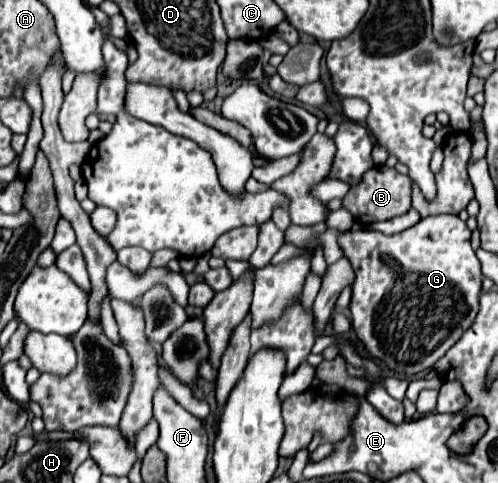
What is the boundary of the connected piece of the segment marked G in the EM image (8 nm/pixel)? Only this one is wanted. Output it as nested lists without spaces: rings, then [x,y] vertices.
[[[436,215],[436,217],[426,217],[420,219],[414,227],[396,233],[396,235],[382,235],[378,231],[372,229],[364,229],[364,233],[352,233],[352,231],[344,231],[338,235],[340,239],[340,249],[344,251],[344,255],[350,259],[354,271],[356,271],[356,279],[352,283],[352,301],[350,301],[350,313],[352,313],[352,329],[358,337],[358,341],[364,345],[364,349],[368,351],[368,355],[376,361],[382,361],[384,365],[388,365],[388,369],[402,373],[404,377],[414,377],[426,369],[430,369],[462,335],[464,331],[468,331],[468,327],[472,327],[476,315],[478,315],[478,295],[482,289],[482,273],[480,273],[480,261],[470,245],[470,229],[466,227],[466,223],[456,217],[456,215]]]

